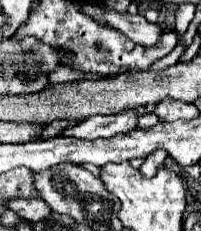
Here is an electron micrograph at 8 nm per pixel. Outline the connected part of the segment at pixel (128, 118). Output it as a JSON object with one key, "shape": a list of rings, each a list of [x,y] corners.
{"shape":[[[132,110],[112,116],[90,116],[88,120],[62,130],[62,136],[74,136],[82,140],[96,140],[96,138],[114,138],[128,130],[136,128],[136,114]]]}

